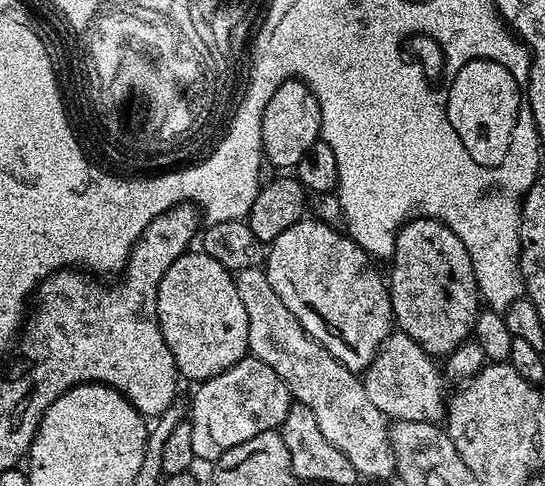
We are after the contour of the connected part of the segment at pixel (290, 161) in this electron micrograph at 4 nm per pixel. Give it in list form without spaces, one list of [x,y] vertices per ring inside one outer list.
[[[286,81],[273,91],[273,99],[269,99],[269,107],[265,107],[265,115],[261,119],[261,139],[263,140],[262,156],[271,165],[276,165],[279,171],[291,171],[297,163],[301,163],[301,155],[313,147],[315,141],[320,140],[321,107],[311,93],[311,89],[303,81]]]

